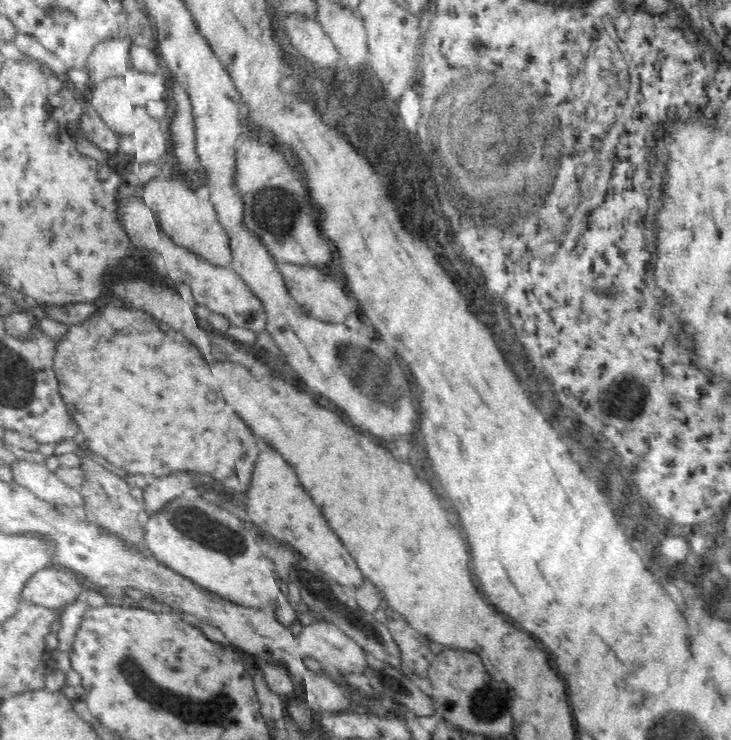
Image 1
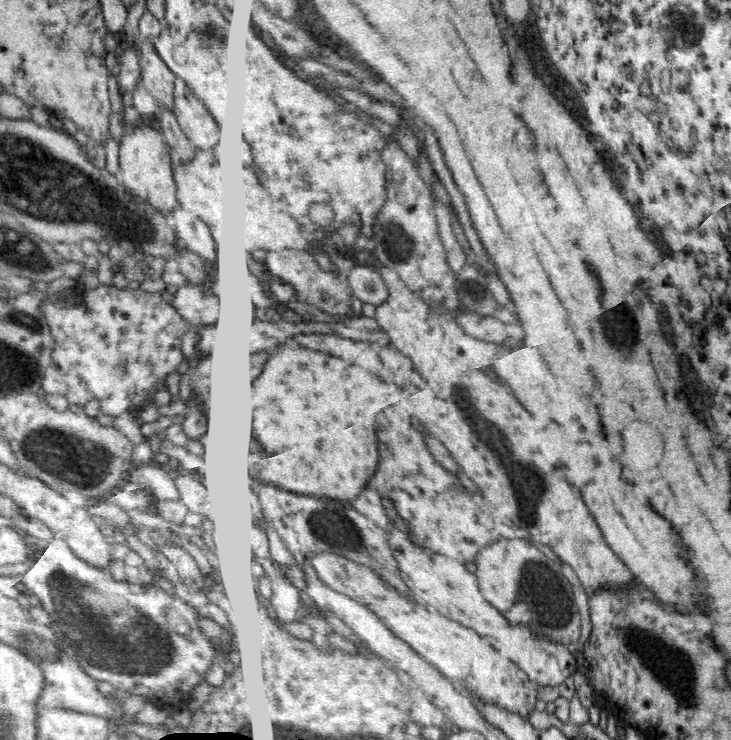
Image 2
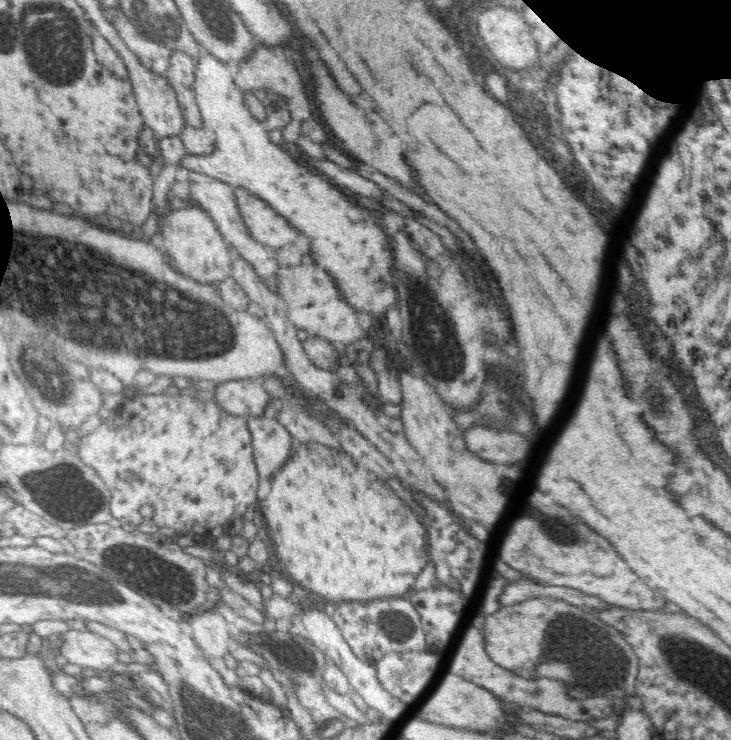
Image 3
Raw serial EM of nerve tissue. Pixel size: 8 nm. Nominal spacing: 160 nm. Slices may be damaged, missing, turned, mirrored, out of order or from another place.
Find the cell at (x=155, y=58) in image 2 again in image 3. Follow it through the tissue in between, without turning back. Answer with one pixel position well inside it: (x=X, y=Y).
(x=213, y=196)

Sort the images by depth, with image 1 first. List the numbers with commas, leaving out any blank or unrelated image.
1, 3, 2

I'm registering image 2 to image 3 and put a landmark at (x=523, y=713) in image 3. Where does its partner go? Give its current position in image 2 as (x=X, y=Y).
(x=494, y=661)

